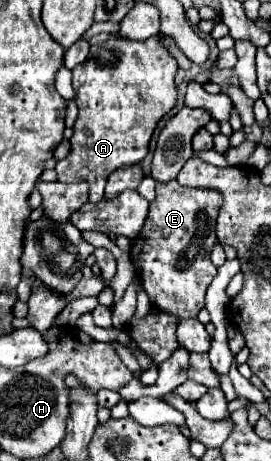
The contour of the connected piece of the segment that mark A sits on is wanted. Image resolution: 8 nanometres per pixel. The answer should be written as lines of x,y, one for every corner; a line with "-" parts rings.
121,37
91,47
87,61
73,69
79,117
73,127
71,151
55,165
57,181
89,183
89,203
99,203
107,181
105,175
145,159
153,129
177,101
177,87
173,81
175,71
177,63
167,55
159,37
147,41
129,41

